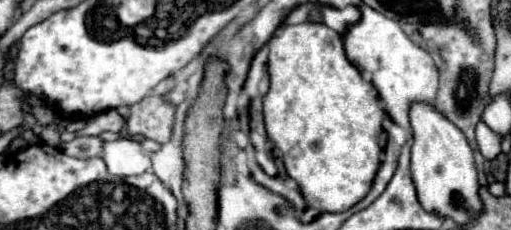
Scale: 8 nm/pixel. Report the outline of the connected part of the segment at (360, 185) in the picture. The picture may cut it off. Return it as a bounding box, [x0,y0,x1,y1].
[264,23,384,213]

